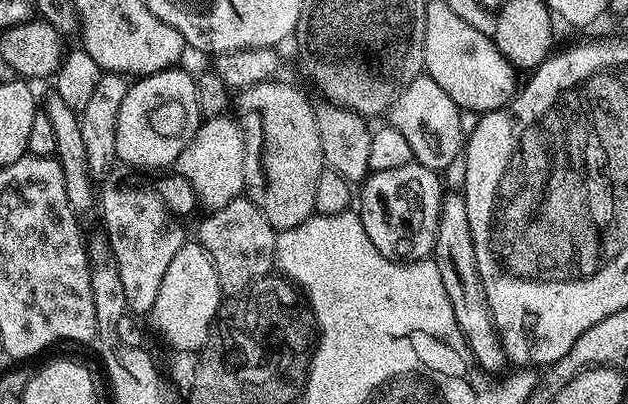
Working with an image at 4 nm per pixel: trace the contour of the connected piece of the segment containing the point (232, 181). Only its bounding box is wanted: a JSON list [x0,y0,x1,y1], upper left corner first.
[175,116,245,212]

